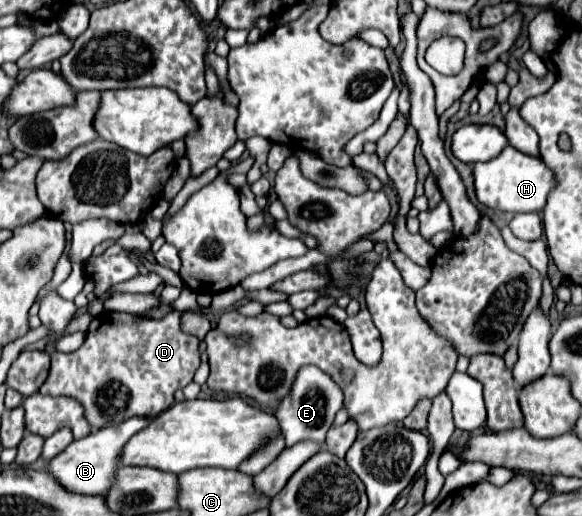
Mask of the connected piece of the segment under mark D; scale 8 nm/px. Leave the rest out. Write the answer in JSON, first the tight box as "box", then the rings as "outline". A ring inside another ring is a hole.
{"box":[39,312,199,430],"outline":[[[101,312],[93,318],[87,330],[83,346],[71,354],[53,352],[49,378],[43,382],[39,392],[43,396],[67,396],[75,398],[83,410],[89,426],[93,430],[105,426],[117,426],[133,416],[155,418],[175,402],[175,392],[185,388],[195,370],[199,368],[199,340],[185,334],[181,328],[181,312],[169,312],[167,316],[155,320],[149,316],[135,316],[127,312]]]}

